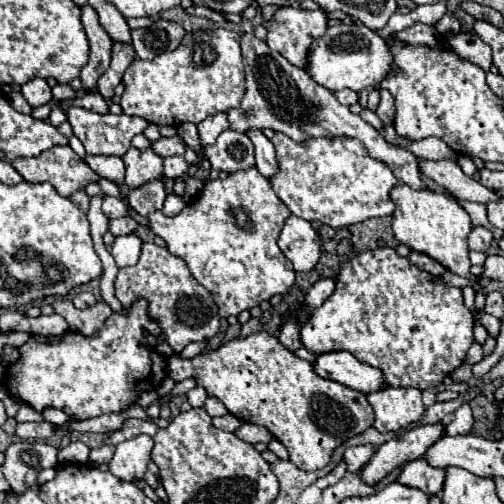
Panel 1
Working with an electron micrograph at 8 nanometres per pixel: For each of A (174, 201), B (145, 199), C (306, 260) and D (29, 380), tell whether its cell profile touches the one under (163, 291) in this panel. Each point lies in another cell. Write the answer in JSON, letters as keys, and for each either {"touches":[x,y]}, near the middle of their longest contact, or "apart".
{"A":"apart","B":"apart","C":"apart","D":{"touches":[149,315]}}

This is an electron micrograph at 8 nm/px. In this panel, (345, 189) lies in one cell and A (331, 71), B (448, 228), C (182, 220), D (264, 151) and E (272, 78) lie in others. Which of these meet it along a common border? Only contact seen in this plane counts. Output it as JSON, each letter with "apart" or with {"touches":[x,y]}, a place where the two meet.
{"A":"apart","B":{"touches":[391,198]},"C":{"touches":[279,198]},"D":{"touches":[276,159]},"E":{"touches":[348,137]}}

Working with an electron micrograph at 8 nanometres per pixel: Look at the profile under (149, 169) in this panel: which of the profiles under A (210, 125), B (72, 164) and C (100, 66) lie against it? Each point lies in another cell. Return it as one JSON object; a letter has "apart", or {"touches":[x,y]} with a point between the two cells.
{"A":"apart","B":"apart","C":"apart"}

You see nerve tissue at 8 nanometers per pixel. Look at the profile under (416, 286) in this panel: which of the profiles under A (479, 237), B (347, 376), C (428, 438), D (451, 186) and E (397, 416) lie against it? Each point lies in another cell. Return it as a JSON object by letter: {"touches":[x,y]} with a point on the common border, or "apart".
{"A":"apart","B":{"touches":[357,360]},"C":"apart","D":"apart","E":{"touches":[404,387]}}

